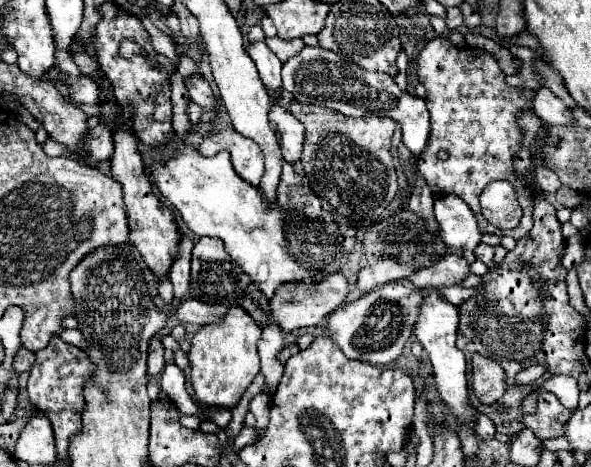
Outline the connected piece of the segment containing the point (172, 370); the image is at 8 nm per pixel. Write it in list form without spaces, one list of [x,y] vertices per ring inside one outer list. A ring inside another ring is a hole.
[[[174,363],[164,367],[162,377],[160,377],[160,387],[172,399],[172,403],[178,407],[180,413],[184,413],[184,415],[196,415],[198,413],[198,405],[186,393],[184,373]]]

